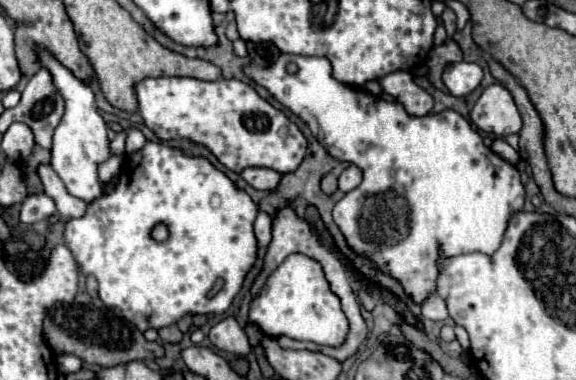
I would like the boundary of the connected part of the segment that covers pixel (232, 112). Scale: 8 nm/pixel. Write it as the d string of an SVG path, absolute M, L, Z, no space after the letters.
M157 77L157 79L143 79L135 87L137 101L139 101L139 113L145 121L145 125L155 131L159 139L191 139L199 145L205 145L211 149L211 153L231 171L241 173L245 167L267 167L275 169L279 173L291 173L295 171L307 151L307 141L299 127L287 119L287 115L279 109L275 109L271 103L261 99L257 91L237 79L217 79L217 81L199 81L191 77Z

